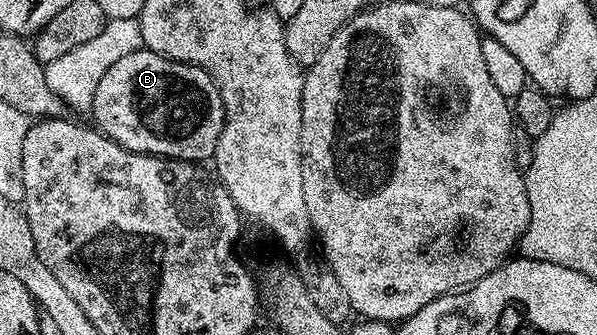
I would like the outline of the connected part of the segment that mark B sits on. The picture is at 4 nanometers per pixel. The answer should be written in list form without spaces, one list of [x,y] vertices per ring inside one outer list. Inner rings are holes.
[[[144,48],[123,56],[123,60],[115,60],[115,64],[103,72],[103,80],[99,80],[99,88],[95,88],[92,110],[96,129],[120,146],[136,147],[136,142],[144,136],[146,130],[157,138],[174,138],[181,142],[187,153],[198,154],[205,160],[212,159],[225,123],[225,105],[221,93],[206,70],[189,62],[176,62],[165,54],[156,54],[154,50]]]

